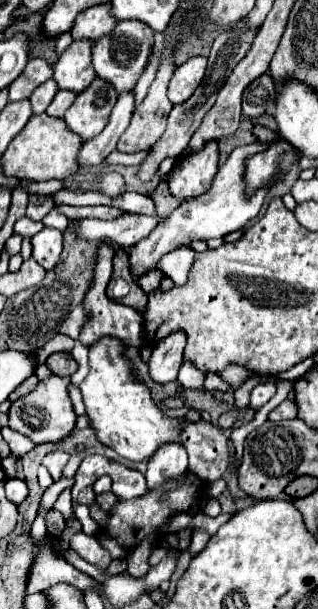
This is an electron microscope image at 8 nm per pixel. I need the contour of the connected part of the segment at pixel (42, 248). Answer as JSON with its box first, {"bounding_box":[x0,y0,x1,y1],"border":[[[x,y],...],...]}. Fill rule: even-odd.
{"bounding_box":[32,227,62,271],"border":[[[44,227],[40,233],[36,233],[32,237],[32,257],[46,269],[52,271],[58,261],[60,261],[60,253],[62,253],[62,231],[58,229],[50,229]]]}

